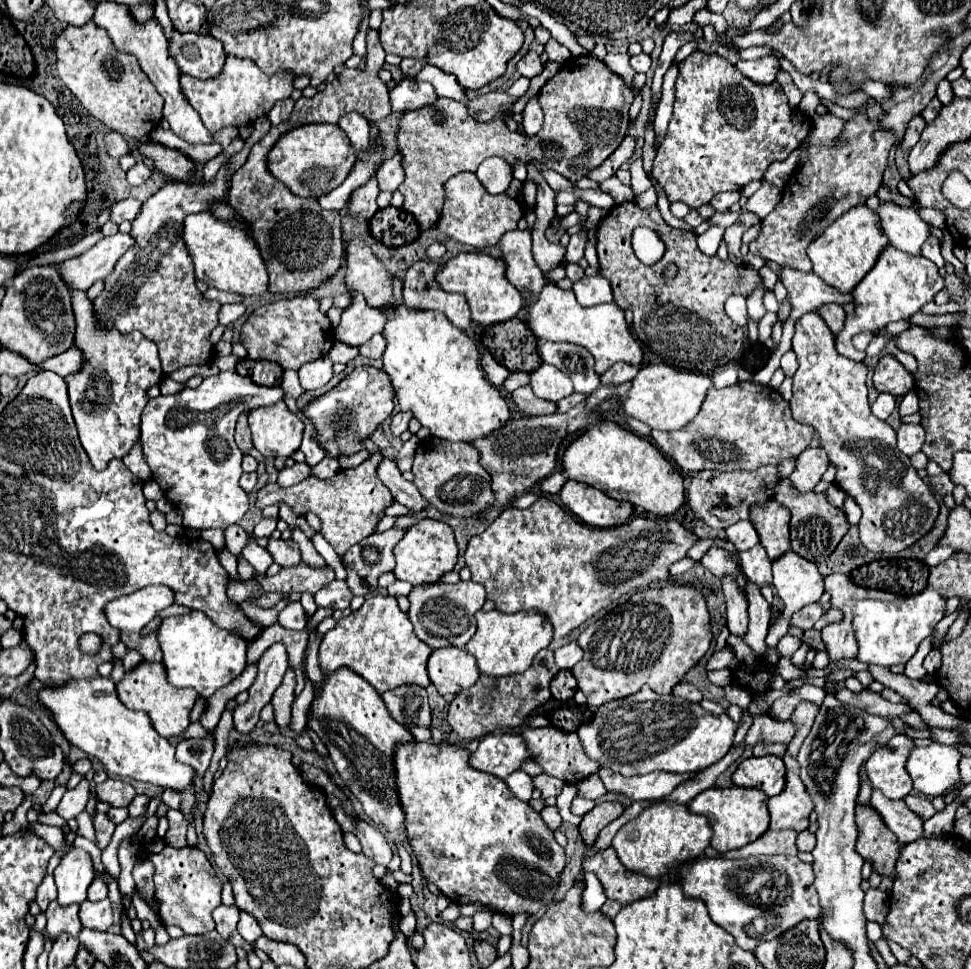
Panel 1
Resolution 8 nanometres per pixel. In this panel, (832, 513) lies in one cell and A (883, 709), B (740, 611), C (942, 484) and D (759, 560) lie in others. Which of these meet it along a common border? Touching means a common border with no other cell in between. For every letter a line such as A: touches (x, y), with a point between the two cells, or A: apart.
A: apart
B: apart
C: apart
D: apart

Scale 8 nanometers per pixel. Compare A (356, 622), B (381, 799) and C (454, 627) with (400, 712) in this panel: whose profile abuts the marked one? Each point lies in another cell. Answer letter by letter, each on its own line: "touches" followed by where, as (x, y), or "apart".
A: touches (403, 685)
B: touches (391, 715)
C: apart

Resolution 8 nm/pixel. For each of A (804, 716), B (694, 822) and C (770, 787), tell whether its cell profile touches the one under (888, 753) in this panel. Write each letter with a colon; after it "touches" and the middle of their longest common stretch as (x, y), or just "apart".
A: apart
B: apart
C: apart

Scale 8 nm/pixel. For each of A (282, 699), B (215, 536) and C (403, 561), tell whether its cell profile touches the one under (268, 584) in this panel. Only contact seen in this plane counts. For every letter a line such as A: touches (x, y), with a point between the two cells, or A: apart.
A: apart
B: apart
C: apart

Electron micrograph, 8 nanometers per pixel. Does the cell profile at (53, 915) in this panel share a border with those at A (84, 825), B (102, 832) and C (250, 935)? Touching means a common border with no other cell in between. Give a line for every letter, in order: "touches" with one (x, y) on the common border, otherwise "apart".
A: apart
B: apart
C: apart

